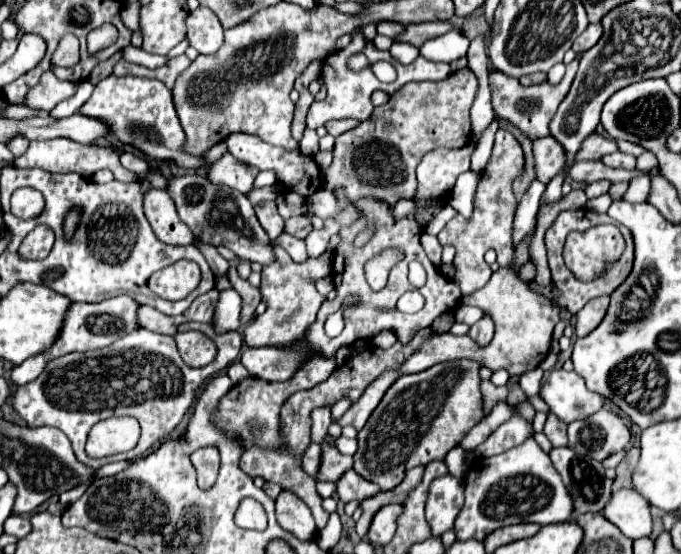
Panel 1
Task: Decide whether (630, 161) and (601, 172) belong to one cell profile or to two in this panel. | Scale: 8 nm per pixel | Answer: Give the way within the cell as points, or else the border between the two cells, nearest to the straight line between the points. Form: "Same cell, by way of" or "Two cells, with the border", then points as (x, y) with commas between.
Two cells, with the border (601, 159), (603, 165), (606, 165), (611, 169), (626, 169), (629, 171), (635, 169)

